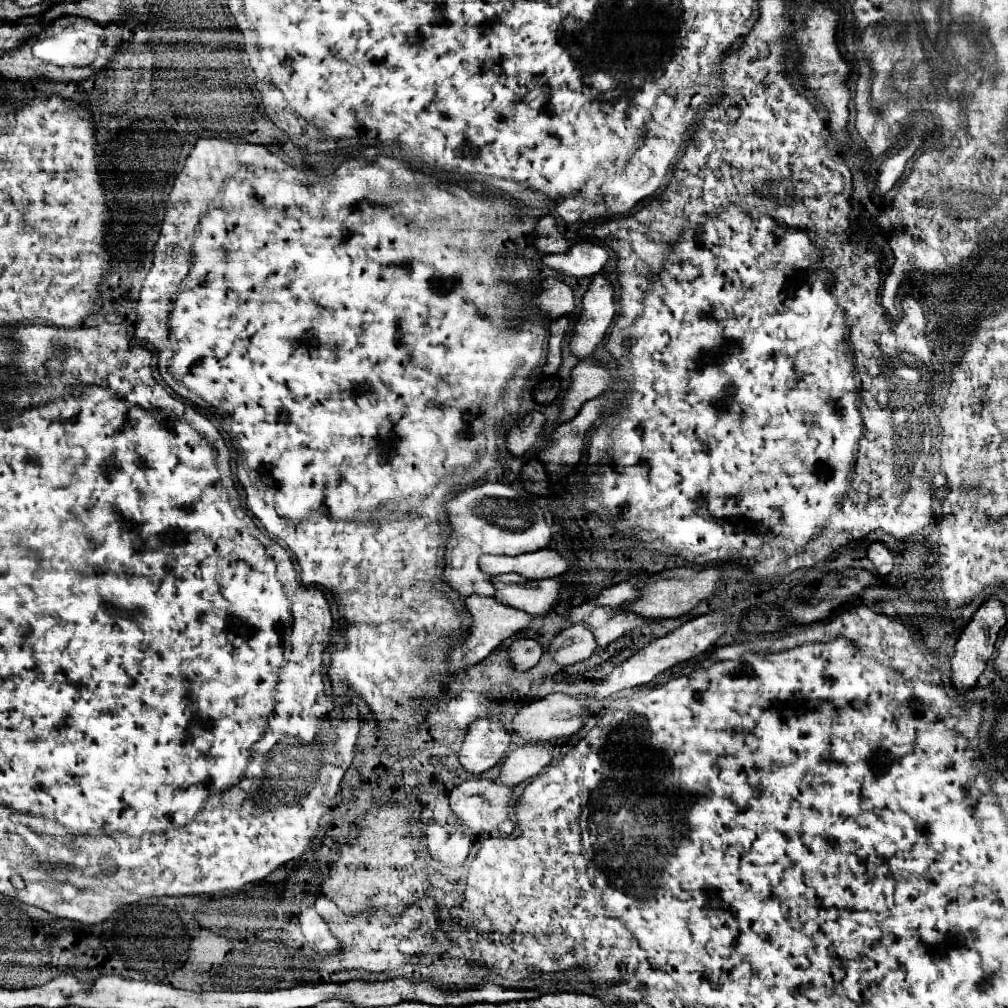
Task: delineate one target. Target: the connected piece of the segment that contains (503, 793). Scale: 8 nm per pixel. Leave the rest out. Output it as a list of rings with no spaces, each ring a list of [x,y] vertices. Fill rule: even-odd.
[[[469,779],[463,781],[459,787],[455,787],[451,791],[449,797],[449,807],[453,811],[453,815],[457,817],[459,823],[467,825],[475,835],[481,833],[495,833],[495,835],[511,835],[515,829],[515,821],[511,819],[511,789],[501,785],[499,781],[491,781],[491,779]]]

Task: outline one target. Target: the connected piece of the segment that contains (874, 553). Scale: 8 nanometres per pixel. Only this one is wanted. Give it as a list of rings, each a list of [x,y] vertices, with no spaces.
[[[871,543],[867,549],[867,557],[873,561],[873,565],[877,565],[877,571],[881,575],[887,575],[887,565],[893,565],[893,553],[881,543]]]

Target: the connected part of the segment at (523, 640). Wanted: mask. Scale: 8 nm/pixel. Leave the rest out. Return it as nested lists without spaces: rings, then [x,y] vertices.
[[[519,637],[509,647],[509,665],[517,671],[527,671],[537,665],[543,655],[543,647],[539,641],[529,637]]]

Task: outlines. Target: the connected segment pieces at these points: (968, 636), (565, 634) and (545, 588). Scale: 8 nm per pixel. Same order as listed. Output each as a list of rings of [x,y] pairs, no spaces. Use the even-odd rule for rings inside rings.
[[[991,597],[983,607],[979,607],[979,611],[975,613],[975,617],[971,619],[971,623],[963,629],[957,645],[955,645],[955,655],[951,659],[951,685],[963,693],[963,691],[969,691],[969,689],[975,689],[977,687],[977,681],[979,681],[979,675],[983,673],[987,661],[991,659],[993,655],[993,645],[997,641],[997,635],[999,631],[1003,629],[1007,621],[1007,615],[1005,615],[1005,609],[1003,605]]]
[[[577,623],[573,627],[563,629],[559,635],[555,635],[547,647],[547,653],[557,665],[567,667],[577,661],[589,659],[595,649],[597,645],[593,641],[593,635]]]
[[[517,573],[491,577],[495,585],[495,599],[507,607],[521,609],[529,615],[551,613],[555,601],[559,599],[561,579],[525,579]]]

